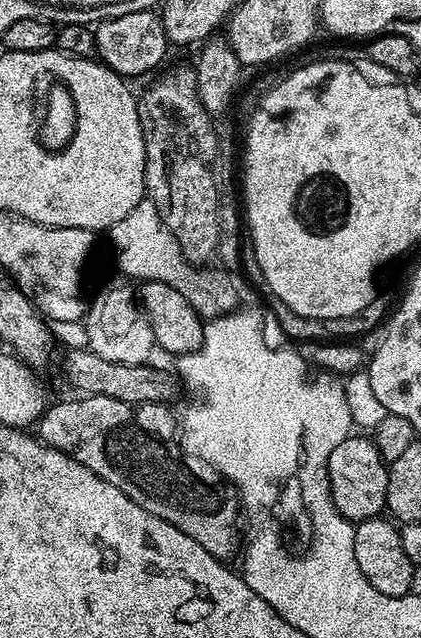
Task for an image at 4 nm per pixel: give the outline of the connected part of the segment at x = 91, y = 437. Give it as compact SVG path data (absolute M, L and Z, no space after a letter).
M82 395L77 398L79 401L62 401L59 405L51 404L46 412L38 418L36 422L36 436L43 445L51 445L56 451L66 453L72 459L76 459L76 463L80 463L84 467L88 467L88 471L92 471L96 475L100 475L100 479L104 479L108 483L112 483L112 487L120 487L120 491L124 491L124 495L128 495L128 499L132 499L132 503L136 503L140 507L144 507L144 511L148 511L152 515L156 515L160 519L164 519L164 523L172 523L172 527L176 527L180 531L184 531L184 535L192 535L192 539L196 539L196 543L200 543L200 547L204 547L204 551L208 551L208 555L212 555L218 561L229 562L229 557L239 552L240 541L238 545L238 509L240 510L240 502L237 492L233 485L226 478L219 475L208 463L204 463L199 457L187 456L180 444L180 425L174 417L169 413L167 406L162 403L139 403L130 405L127 401L120 399L112 399L111 397L99 397L97 395Z

